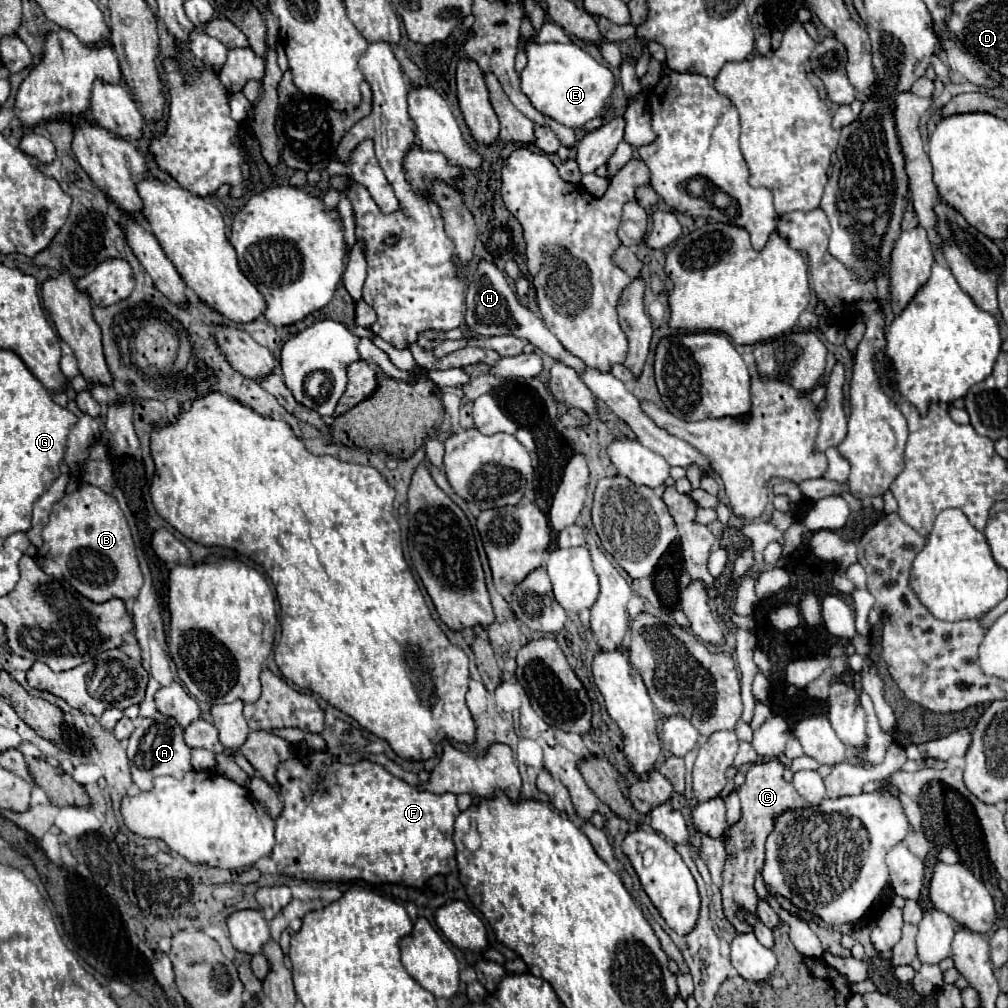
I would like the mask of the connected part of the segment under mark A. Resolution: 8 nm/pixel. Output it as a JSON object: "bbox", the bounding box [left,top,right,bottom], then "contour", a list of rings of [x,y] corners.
{"bbox":[127,714,191,790],"contour":[[[161,714],[157,718],[141,718],[135,732],[129,736],[127,758],[133,782],[139,790],[149,790],[155,776],[169,774],[173,778],[181,778],[191,770],[191,748],[183,740],[183,728],[171,716]]]}

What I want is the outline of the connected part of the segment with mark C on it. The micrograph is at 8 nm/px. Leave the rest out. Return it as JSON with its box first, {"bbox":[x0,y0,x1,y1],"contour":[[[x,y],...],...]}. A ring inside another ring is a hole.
{"bbox":[721,760,805,932],"contour":[[[779,760],[759,762],[759,764],[751,766],[751,770],[747,772],[745,784],[741,788],[737,788],[739,798],[741,798],[741,806],[743,806],[743,818],[739,824],[731,826],[729,840],[725,840],[727,862],[725,862],[723,886],[721,886],[725,916],[735,926],[737,932],[751,932],[753,930],[749,924],[735,918],[735,910],[745,908],[749,912],[755,912],[755,908],[757,908],[757,894],[753,888],[753,880],[755,880],[757,870],[763,866],[765,840],[773,832],[775,820],[789,810],[795,812],[795,810],[801,810],[805,806],[801,796],[797,796],[793,784],[783,780],[783,770],[785,770],[785,766]]]}

